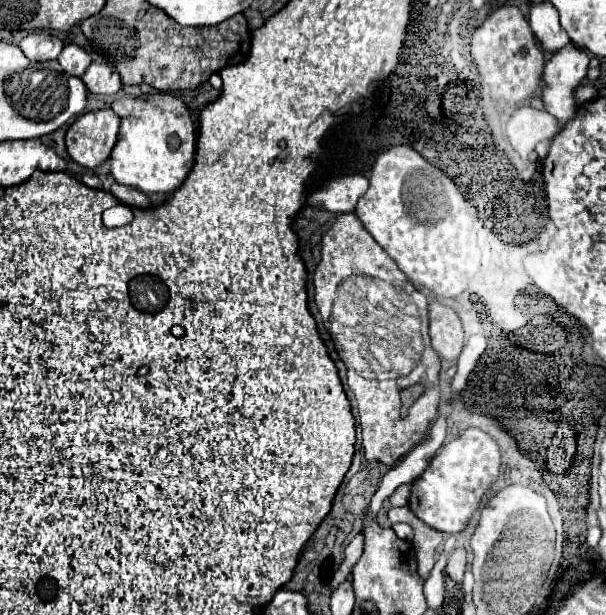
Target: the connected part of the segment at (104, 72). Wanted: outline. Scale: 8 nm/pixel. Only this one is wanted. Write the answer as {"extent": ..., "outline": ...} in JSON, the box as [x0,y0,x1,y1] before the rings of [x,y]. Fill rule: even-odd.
{"extent":[82,64,122,94],"outline":[[[90,64],[82,80],[92,94],[116,94],[122,88],[120,74],[106,64]]]}

